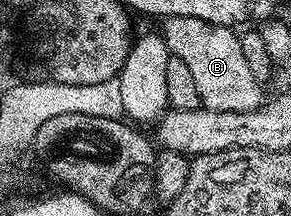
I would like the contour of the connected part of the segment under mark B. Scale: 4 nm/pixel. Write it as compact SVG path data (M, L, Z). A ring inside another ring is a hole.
M168 16L162 24L163 41L172 56L181 58L181 62L189 66L202 107L214 112L248 112L263 107L264 89L253 78L249 62L245 62L245 53L239 41L240 33L234 27L184 16Z

